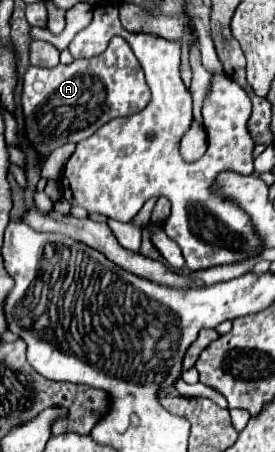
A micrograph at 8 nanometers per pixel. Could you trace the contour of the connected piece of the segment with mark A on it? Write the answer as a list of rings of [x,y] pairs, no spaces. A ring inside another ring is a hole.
[[[114,37],[108,49],[98,57],[80,59],[72,65],[58,65],[52,69],[30,67],[26,71],[22,91],[26,137],[46,159],[56,147],[88,139],[114,117],[142,111],[148,101],[150,89],[144,81],[144,71],[138,59],[122,37]]]

